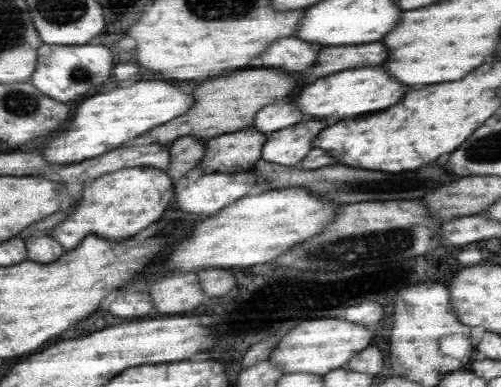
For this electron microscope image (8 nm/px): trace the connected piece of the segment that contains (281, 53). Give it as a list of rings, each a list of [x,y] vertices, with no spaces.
[[[285,37],[281,41],[273,41],[273,49],[269,53],[263,53],[257,61],[251,61],[251,69],[257,67],[271,67],[281,71],[305,71],[309,65],[313,65],[317,51],[321,45],[303,43],[295,37]]]

